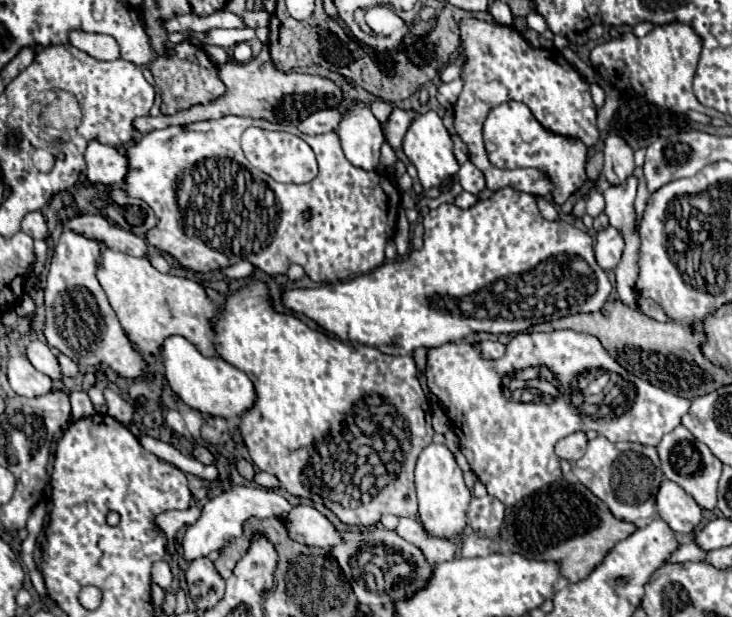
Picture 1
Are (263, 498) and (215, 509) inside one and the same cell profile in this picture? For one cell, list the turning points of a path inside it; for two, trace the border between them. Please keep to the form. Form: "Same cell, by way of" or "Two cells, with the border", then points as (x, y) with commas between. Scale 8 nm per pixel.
Same cell, by way of (239, 502)

